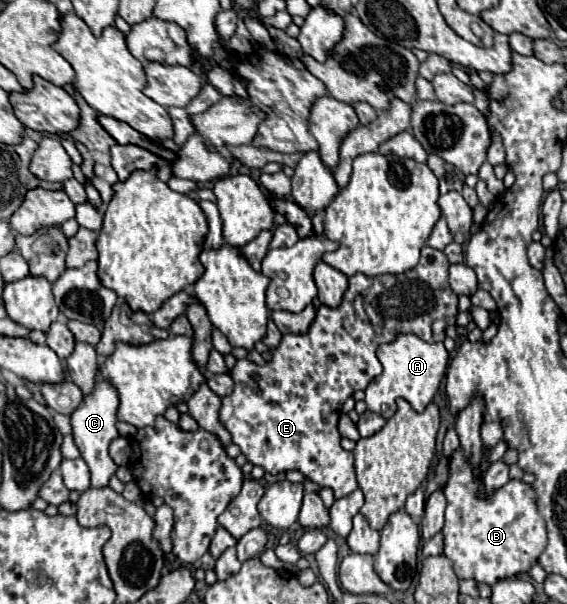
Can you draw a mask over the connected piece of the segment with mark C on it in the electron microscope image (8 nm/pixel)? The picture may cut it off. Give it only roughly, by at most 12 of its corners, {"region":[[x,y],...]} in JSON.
{"region":[[97,379],[71,415],[91,487],[117,471],[109,443],[119,435],[117,391]]}

